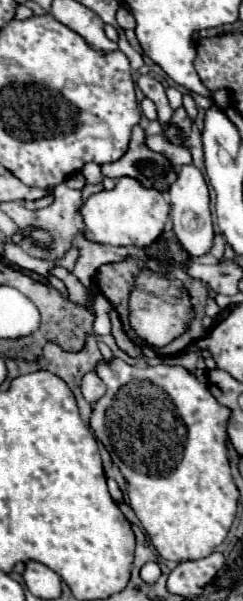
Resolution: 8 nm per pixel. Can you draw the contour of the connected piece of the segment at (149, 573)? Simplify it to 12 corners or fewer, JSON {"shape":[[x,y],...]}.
{"shape":[[155,562],[141,568],[139,576],[145,584],[155,584],[161,570]]}

